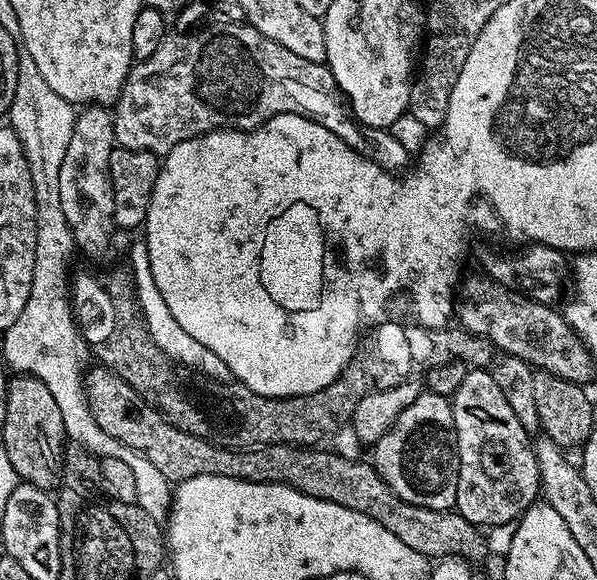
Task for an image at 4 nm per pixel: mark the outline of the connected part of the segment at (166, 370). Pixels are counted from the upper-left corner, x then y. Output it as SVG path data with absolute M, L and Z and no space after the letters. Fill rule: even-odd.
M80 272L71 277L70 295L72 297L72 314L80 326L80 334L88 344L91 355L96 356L101 365L110 369L118 378L122 378L132 387L133 393L139 396L143 403L162 413L175 428L194 434L220 448L260 448L263 444L294 444L297 446L316 446L333 434L340 431L351 421L358 402L366 398L366 394L374 394L378 390L390 390L399 384L409 383L413 379L412 371L417 367L413 356L410 355L410 338L405 325L395 324L388 320L380 324L372 332L372 337L364 345L357 347L352 353L352 360L322 390L314 394L301 396L263 396L239 382L223 384L183 368L175 364L150 338L144 325L143 315L136 303L132 277L124 272Z

